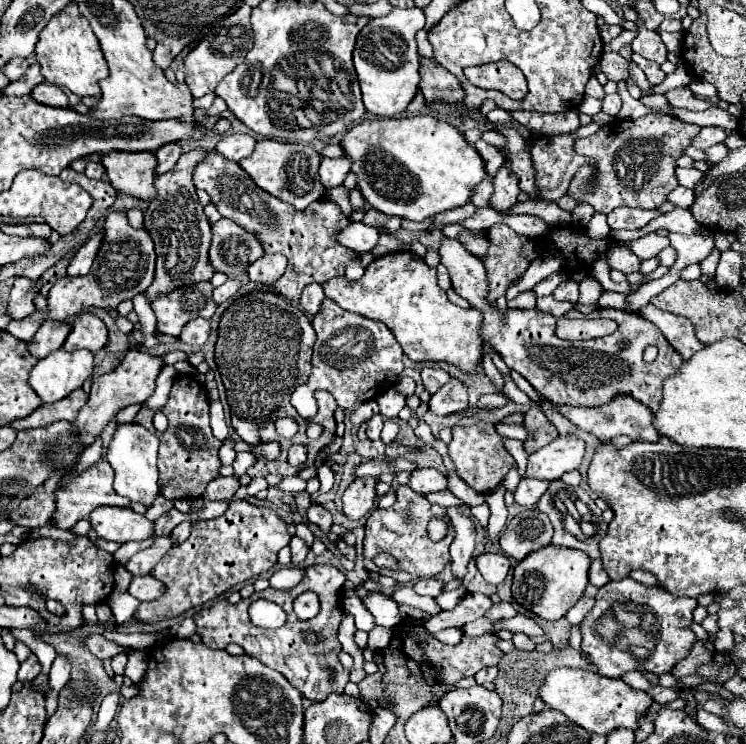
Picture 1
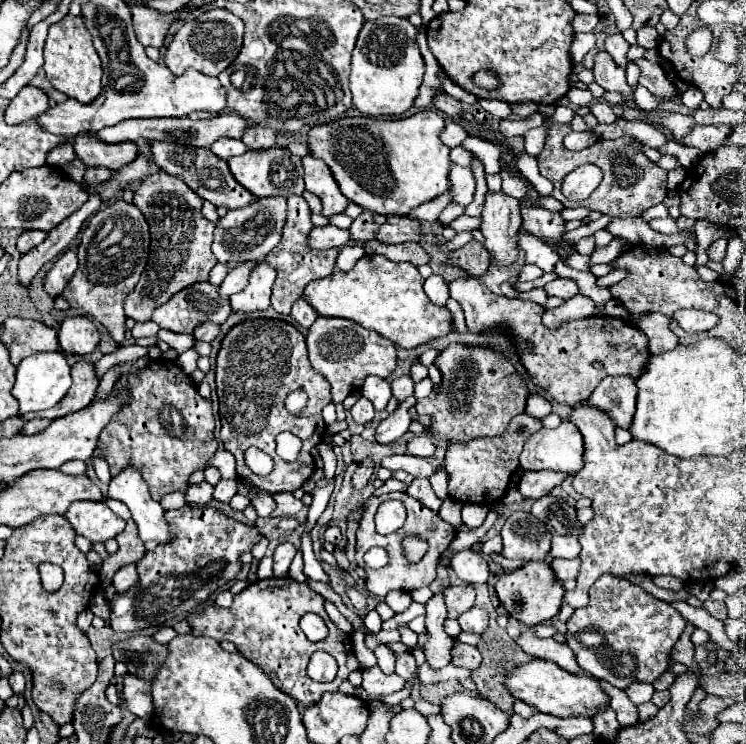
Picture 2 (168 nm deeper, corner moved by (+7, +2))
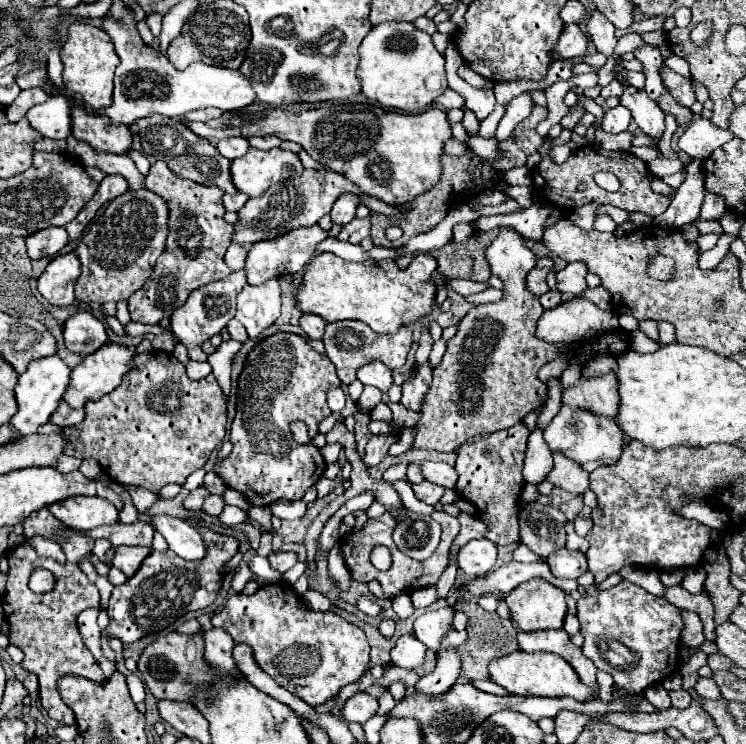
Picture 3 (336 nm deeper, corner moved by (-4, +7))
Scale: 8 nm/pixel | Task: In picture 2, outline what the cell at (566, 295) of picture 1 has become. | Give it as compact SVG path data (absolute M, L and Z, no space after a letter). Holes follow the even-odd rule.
M557 278L557 280L549 282L549 284L545 284L545 292L547 292L549 296L557 296L557 298L569 300L569 298L573 298L573 296L579 292L579 288L577 288L577 284L575 284L573 280L569 280L569 278Z

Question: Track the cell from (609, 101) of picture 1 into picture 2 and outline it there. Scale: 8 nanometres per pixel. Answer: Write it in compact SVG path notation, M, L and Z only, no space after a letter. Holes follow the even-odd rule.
M595 102L595 104L591 106L591 112L593 112L593 116L595 116L601 124L611 124L611 122L617 120L613 108L611 108L607 102Z

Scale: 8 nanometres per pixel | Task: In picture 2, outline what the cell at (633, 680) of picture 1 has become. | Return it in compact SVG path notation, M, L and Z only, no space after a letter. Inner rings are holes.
M631 682L625 692L627 692L627 696L629 696L629 700L631 700L633 704L641 704L641 702L649 702L655 690L653 690L651 684L645 684L645 682Z

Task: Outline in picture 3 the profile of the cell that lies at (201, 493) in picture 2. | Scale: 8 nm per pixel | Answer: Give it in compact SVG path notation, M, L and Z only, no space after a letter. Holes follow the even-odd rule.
M198 487L196 491L190 491L190 493L186 495L182 507L188 509L188 511L198 511L198 509L202 507L202 503L204 503L206 497L208 497L208 491L206 491L204 487Z

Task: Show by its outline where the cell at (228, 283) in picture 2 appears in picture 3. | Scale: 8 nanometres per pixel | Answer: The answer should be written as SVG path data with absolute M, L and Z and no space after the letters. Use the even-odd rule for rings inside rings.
M318 225L312 227L298 227L292 229L276 239L264 239L260 243L254 243L248 251L246 259L246 275L250 285L260 285L266 283L272 277L282 277L282 275L298 275L304 271L304 267L316 257L316 245L328 237L326 231L322 231Z

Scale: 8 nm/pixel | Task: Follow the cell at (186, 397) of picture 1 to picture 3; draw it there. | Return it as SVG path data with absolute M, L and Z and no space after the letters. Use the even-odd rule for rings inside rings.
M140 353L136 355L134 363L136 367L128 371L128 375L124 375L116 391L84 405L86 417L80 425L64 429L64 437L68 439L64 455L72 455L78 459L94 459L112 481L120 485L144 487L152 493L158 493L168 483L184 485L190 473L204 467L210 453L222 443L226 435L226 403L222 389L212 373L204 379L192 381L186 375L184 365L172 353Z

